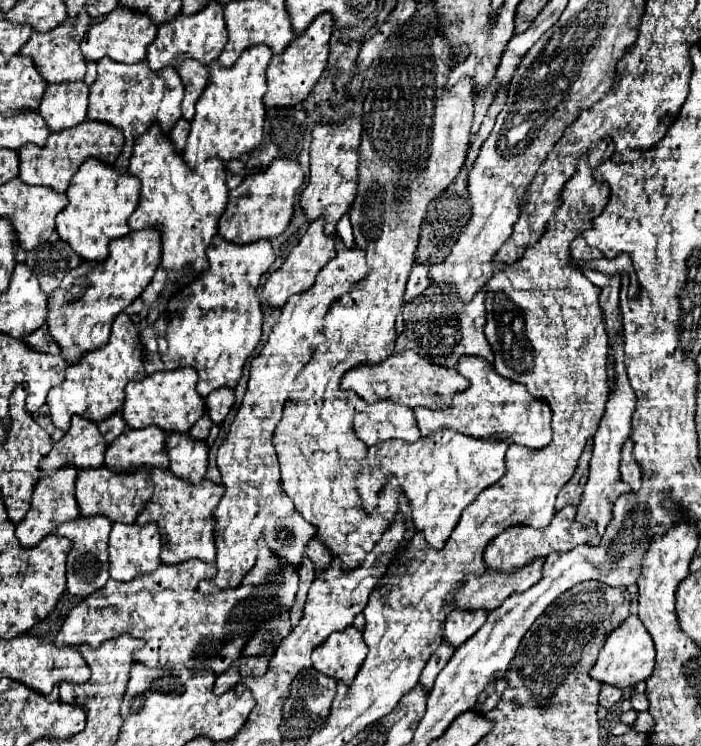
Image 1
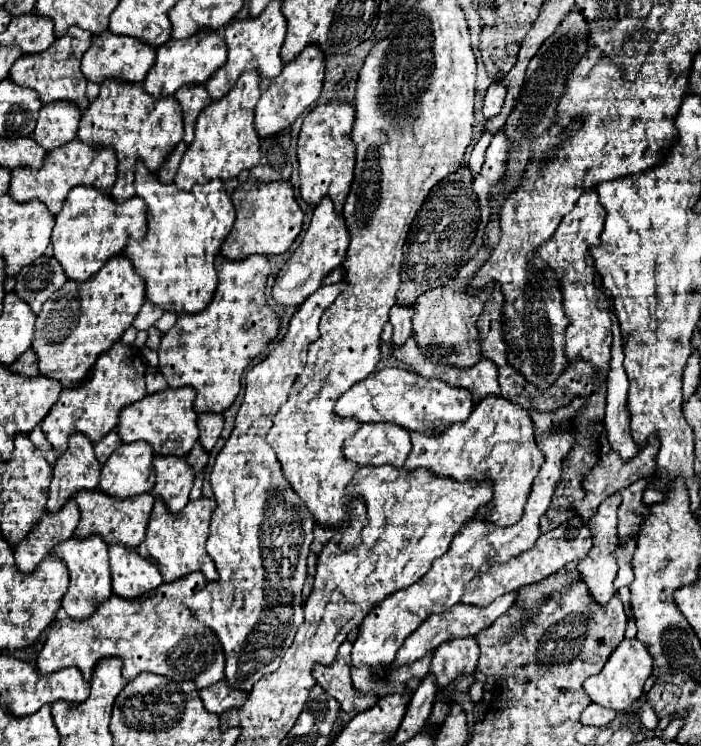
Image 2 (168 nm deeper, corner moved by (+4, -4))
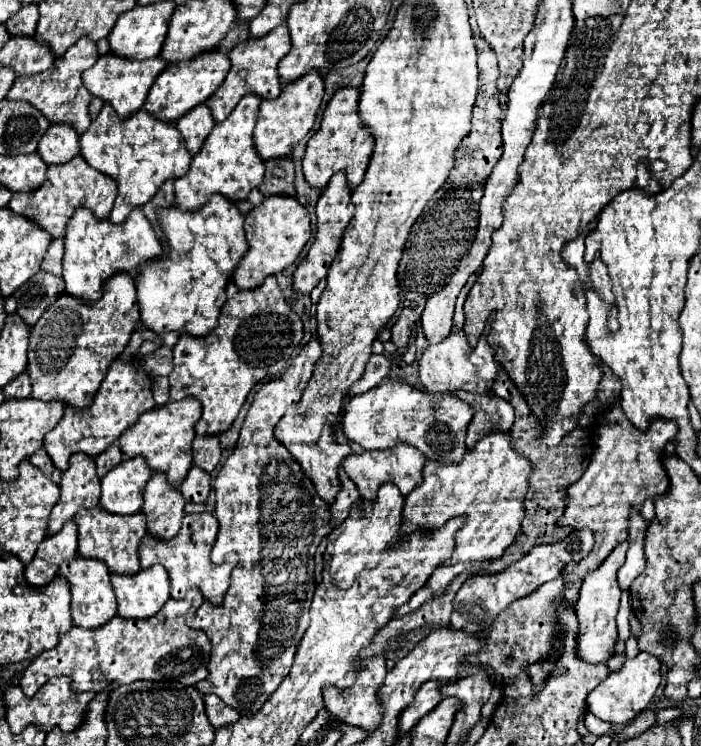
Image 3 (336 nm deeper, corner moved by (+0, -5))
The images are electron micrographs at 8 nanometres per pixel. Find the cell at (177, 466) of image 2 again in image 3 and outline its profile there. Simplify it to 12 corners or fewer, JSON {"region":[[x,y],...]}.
{"region":[[155,472],[145,486],[147,530],[173,538],[187,500]]}

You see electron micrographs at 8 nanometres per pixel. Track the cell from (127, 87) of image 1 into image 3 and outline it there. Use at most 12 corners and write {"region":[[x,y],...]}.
{"region":[[107,102],[81,156],[111,176],[123,222],[191,162],[177,126]]}

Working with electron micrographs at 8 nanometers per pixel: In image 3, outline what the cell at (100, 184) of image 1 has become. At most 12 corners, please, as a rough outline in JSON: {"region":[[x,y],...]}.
{"region":[[79,206],[63,240],[67,292],[101,284],[161,254],[141,208],[125,222]]}

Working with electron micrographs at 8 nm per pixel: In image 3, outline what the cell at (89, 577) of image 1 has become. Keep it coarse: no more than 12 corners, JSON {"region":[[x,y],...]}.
{"region":[[75,556],[59,566],[71,616],[99,628],[117,614],[105,562]]}

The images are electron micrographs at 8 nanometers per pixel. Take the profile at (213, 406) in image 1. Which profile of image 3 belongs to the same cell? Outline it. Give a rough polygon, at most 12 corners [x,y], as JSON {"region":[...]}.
{"region":[[195,436],[193,464],[211,472],[221,458],[219,436]]}

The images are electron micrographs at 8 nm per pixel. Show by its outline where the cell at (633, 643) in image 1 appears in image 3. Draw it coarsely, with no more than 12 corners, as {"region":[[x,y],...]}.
{"region":[[647,652],[589,692],[587,710],[611,724],[631,722],[661,682]]}

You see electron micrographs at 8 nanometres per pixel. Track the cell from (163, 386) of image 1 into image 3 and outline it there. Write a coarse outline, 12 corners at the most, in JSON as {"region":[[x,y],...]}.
{"region":[[157,406],[125,430],[119,448],[143,456],[179,488],[191,468],[201,406]]}

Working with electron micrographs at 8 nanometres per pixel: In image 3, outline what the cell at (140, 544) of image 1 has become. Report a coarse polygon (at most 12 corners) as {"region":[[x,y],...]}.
{"region":[[159,564],[111,574],[123,618],[149,618],[169,600]]}

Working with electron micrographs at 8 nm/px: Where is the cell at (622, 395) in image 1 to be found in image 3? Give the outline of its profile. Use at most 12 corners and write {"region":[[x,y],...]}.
{"region":[[629,542],[583,578],[577,654],[609,658],[617,642],[617,572]]}

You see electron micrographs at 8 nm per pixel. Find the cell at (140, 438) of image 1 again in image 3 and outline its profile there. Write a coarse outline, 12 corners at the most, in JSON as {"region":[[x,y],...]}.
{"region":[[125,458],[101,478],[99,506],[135,514],[153,470]]}

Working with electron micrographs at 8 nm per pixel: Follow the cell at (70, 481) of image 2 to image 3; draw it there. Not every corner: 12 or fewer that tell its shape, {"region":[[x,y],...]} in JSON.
{"region":[[73,454],[61,474],[61,498],[49,518],[49,534],[79,508],[99,504],[95,460]]}

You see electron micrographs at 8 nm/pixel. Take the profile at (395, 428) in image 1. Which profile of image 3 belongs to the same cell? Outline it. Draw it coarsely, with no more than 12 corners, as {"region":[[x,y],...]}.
{"region":[[395,450],[349,454],[343,470],[373,500],[383,482],[407,496],[421,482],[425,458]]}

